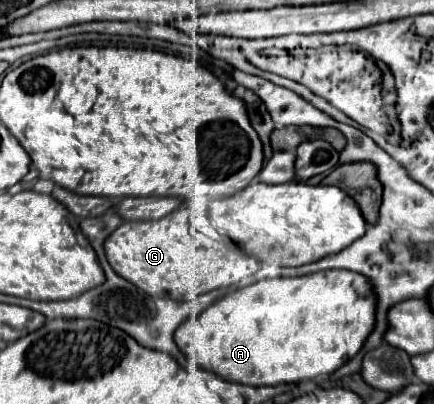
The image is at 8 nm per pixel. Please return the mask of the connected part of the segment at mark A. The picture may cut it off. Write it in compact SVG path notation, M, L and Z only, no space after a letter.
M339 269L303 277L263 279L225 295L201 315L189 319L187 327L189 341L185 353L195 353L197 363L203 369L227 381L255 387L297 383L303 379L315 379L323 373L333 373L361 351L371 327L375 327L375 291L371 291L371 283L367 283L363 275Z

